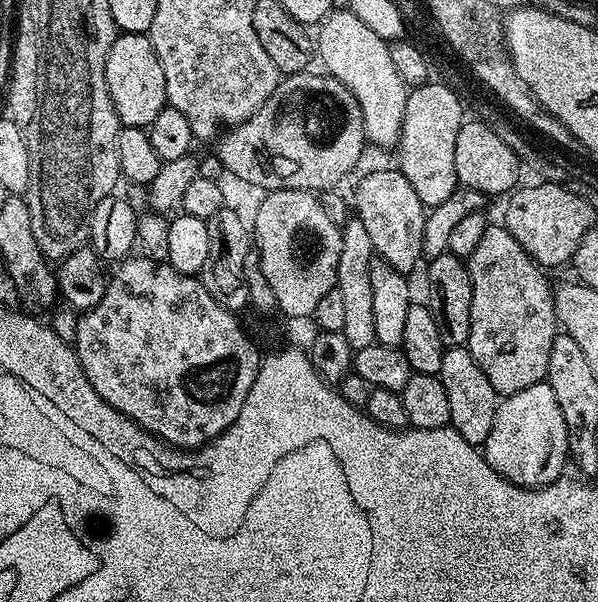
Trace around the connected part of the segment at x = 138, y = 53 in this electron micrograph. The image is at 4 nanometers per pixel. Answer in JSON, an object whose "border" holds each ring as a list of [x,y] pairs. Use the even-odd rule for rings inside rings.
{"border":[[[121,32],[113,39],[105,63],[105,77],[115,114],[126,129],[148,129],[167,105],[163,62],[159,62],[159,54],[155,54],[155,46],[146,33]]]}

